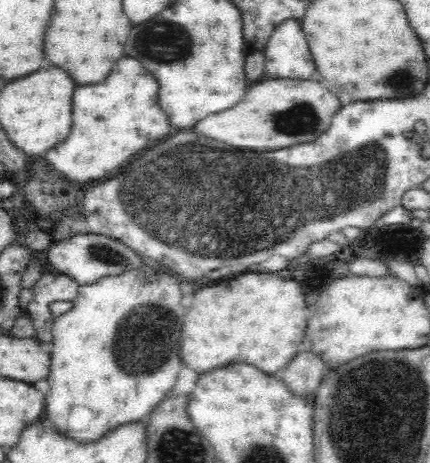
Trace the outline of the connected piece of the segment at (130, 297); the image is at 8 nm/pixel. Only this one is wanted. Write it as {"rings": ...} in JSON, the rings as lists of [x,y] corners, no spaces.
{"rings":[[[146,260],[142,266],[136,270],[126,270],[119,275],[106,275],[94,281],[92,284],[85,284],[78,289],[77,297],[73,300],[73,307],[53,320],[53,339],[50,372],[47,376],[49,388],[45,394],[45,414],[44,418],[50,421],[62,435],[72,438],[75,441],[87,443],[97,441],[101,436],[113,431],[118,425],[145,420],[154,410],[154,407],[174,388],[178,372],[182,366],[182,359],[178,356],[180,352],[180,330],[184,324],[184,306],[180,304],[182,292],[180,280],[177,276],[170,274],[166,267],[160,263]]]}

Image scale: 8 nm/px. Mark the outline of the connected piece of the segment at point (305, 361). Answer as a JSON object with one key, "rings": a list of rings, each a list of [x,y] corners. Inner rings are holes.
{"rings":[[[300,349],[277,376],[286,383],[292,393],[311,399],[325,370],[324,361],[318,355]]]}

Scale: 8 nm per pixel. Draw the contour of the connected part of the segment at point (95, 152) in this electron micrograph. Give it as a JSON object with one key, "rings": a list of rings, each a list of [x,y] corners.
{"rings":[[[124,56],[116,62],[118,66],[110,76],[100,84],[77,86],[74,89],[72,100],[72,129],[65,142],[47,150],[43,155],[44,160],[52,166],[55,172],[60,172],[64,178],[72,182],[99,182],[106,178],[112,178],[114,172],[124,164],[124,160],[130,160],[132,154],[150,148],[156,140],[162,140],[170,134],[172,126],[166,118],[166,113],[159,106],[158,80],[146,72],[146,68],[130,56]]]}

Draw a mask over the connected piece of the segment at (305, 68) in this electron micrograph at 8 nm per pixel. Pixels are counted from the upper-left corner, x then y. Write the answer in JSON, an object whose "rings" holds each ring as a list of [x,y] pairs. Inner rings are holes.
{"rings":[[[288,19],[276,25],[263,48],[265,74],[273,79],[313,80],[317,69],[301,21]]]}

